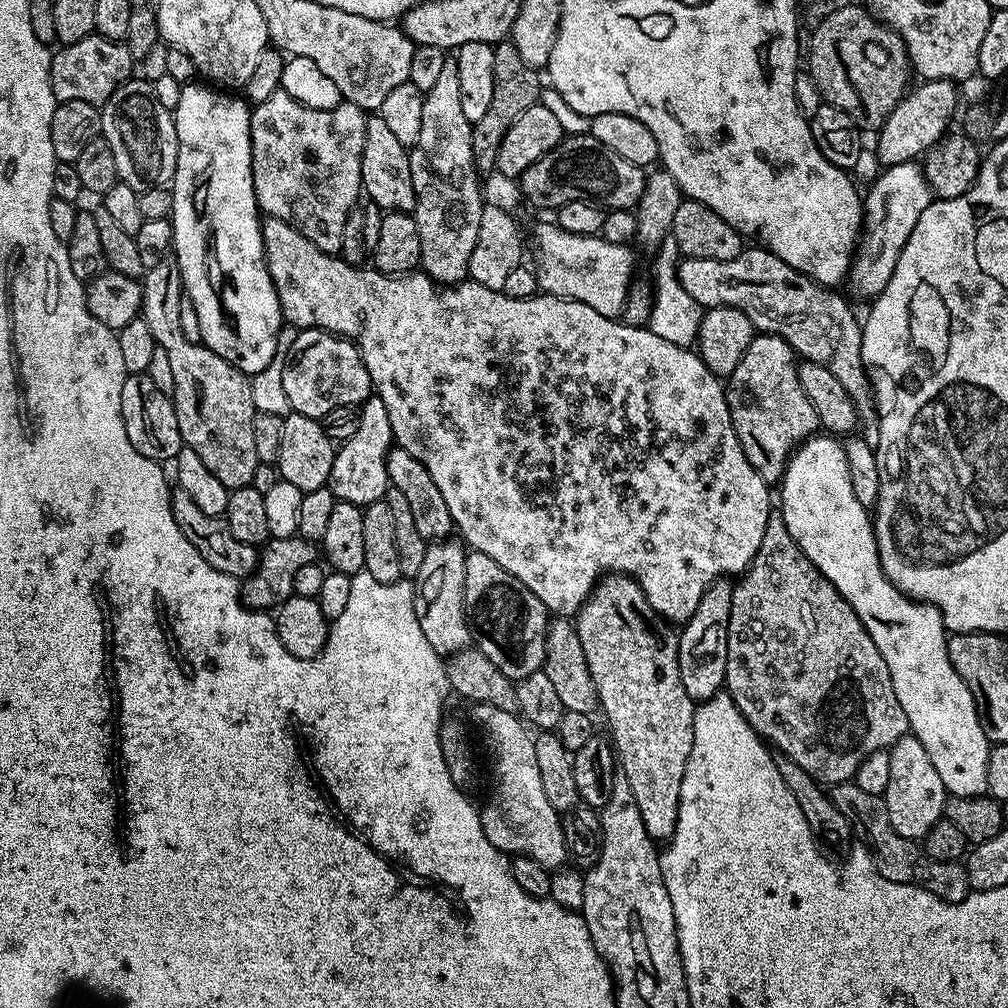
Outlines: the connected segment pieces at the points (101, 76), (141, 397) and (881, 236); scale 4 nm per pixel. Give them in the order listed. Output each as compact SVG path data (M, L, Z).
M93 34L82 42L65 44L52 52L50 82L57 101L78 99L102 106L133 75L134 61L127 43Z
M147 372L125 375L122 386L122 422L126 426L126 434L130 438L130 442L134 442L134 446L146 458L157 462L175 461L176 455L180 453L182 447L180 416L176 413L176 406L171 395L158 390L158 386L154 386L154 378L150 378Z
M919 163L889 164L883 171L873 182L872 189L863 197L862 235L856 245L846 281L847 287L852 287L854 295L868 296L867 298L879 296L886 282L890 282L900 252L906 246L910 234L914 234L918 218L922 218L922 210L926 210L926 206L930 206L934 199L932 187Z

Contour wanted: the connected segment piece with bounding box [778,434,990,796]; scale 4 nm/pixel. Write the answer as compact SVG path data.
M817 434L804 441L788 460L778 491L778 512L786 522L786 530L790 530L794 542L798 542L806 558L810 558L810 562L814 562L816 569L834 585L838 594L850 602L854 614L858 614L862 626L866 626L870 638L874 638L874 646L878 646L882 658L886 658L886 666L894 682L894 694L898 694L898 702L902 702L911 735L926 746L926 754L930 754L930 762L934 762L934 770L938 770L938 778L942 778L945 793L953 796L985 795L988 790L986 766L990 741L972 691L950 662L949 633L942 614L933 604L925 604L899 592L890 578L886 578L880 565L873 517L869 509L854 498L854 486L850 486L850 470L843 443L828 434Z

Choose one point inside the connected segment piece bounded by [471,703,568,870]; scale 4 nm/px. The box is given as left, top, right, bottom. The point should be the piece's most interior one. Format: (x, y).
(518, 819)

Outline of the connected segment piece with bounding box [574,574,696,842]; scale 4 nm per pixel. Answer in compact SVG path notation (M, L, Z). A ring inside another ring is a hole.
M604 574L596 581L592 587L592 593L586 598L584 605L580 607L579 612L574 617L576 633L582 642L582 650L586 654L588 669L592 675L592 681L596 687L596 698L599 707L604 708L604 716L608 719L608 728L612 731L610 743L614 749L614 755L618 761L619 771L630 782L630 790L634 790L634 802L638 802L638 810L642 813L642 822L646 822L646 830L652 835L653 841L660 840L671 841L676 835L676 823L678 822L678 802L682 794L682 774L686 774L686 762L692 753L694 746L694 714L696 713L696 704L686 694L682 686L682 678L678 670L678 646L680 637L677 629L669 621L665 620L660 613L650 606L648 595L642 590L642 586L633 577L623 574Z

